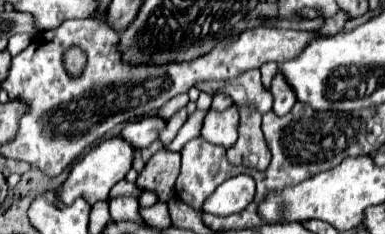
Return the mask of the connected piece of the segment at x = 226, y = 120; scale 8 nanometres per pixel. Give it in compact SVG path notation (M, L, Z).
M229 106L229 110L217 112L217 110L209 110L205 120L203 120L203 130L201 136L207 142L219 144L219 146L233 146L233 142L237 140L237 106Z

